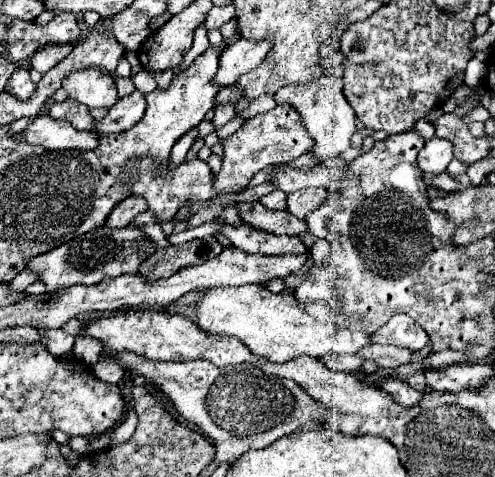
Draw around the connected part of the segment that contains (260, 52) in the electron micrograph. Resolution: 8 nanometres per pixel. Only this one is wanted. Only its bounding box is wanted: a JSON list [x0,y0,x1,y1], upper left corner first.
[216,38,272,86]

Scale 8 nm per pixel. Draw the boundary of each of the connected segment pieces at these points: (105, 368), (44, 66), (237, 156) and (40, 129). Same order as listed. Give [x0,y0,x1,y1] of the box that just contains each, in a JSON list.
[[90,358,126,384],[30,46,72,74],[212,106,314,194],[16,114,98,150]]

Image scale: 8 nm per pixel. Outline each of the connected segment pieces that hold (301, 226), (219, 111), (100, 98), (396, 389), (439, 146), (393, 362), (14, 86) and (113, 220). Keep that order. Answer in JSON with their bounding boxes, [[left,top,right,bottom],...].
[[236,202,308,236],[212,102,236,128],[62,68,118,108],[380,380,424,406],[418,136,452,174],[356,344,412,368],[4,68,36,100],[106,198,144,228]]

